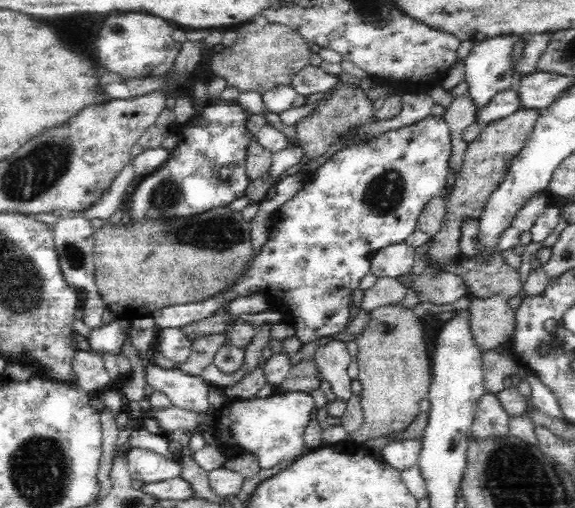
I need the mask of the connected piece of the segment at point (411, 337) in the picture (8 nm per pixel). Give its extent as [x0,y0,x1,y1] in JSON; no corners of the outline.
[344,304,433,444]

